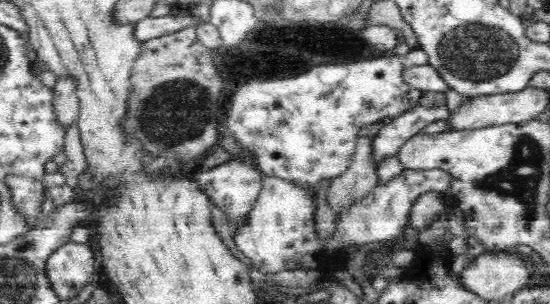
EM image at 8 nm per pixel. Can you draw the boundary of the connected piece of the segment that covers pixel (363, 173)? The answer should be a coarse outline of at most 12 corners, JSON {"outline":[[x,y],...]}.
{"outline":[[358,138],[348,170],[331,180],[335,212],[379,183],[374,138]]}

